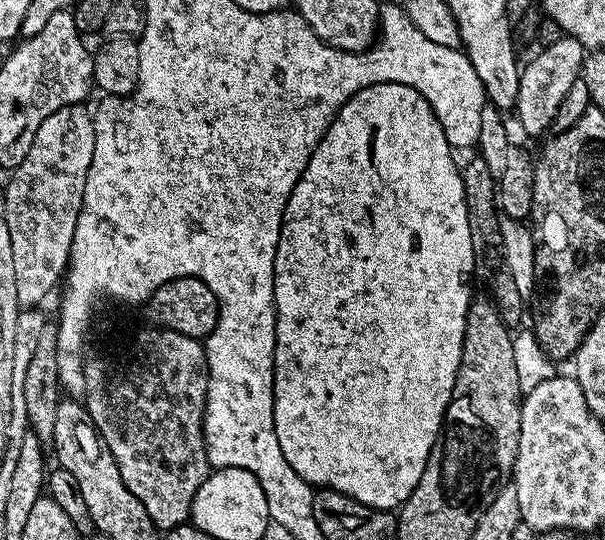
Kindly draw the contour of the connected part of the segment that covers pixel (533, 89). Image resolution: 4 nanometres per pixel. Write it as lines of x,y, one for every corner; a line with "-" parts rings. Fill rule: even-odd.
564,36
561,41
550,47
542,48
539,55
525,63
520,70
518,97
515,114
524,133
537,137
553,124
559,105
566,97
569,88
582,72
585,49
576,38

